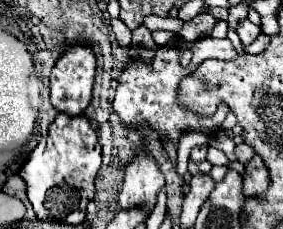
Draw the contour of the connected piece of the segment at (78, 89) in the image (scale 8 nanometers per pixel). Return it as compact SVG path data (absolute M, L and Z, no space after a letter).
M89 47L69 49L51 71L51 103L57 111L77 117L89 101L95 77L95 55Z

